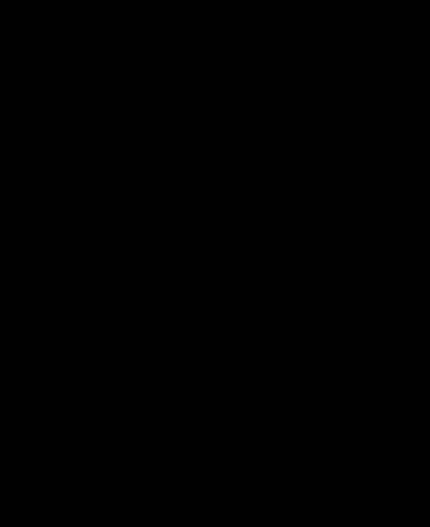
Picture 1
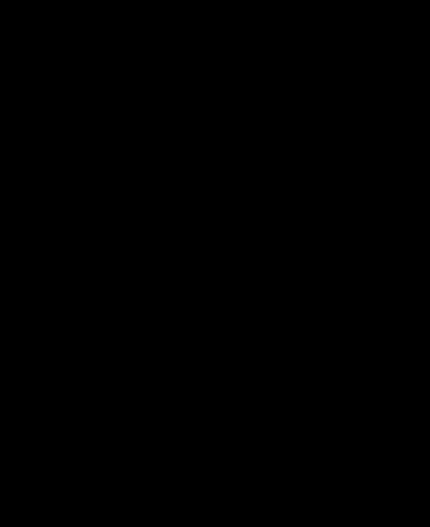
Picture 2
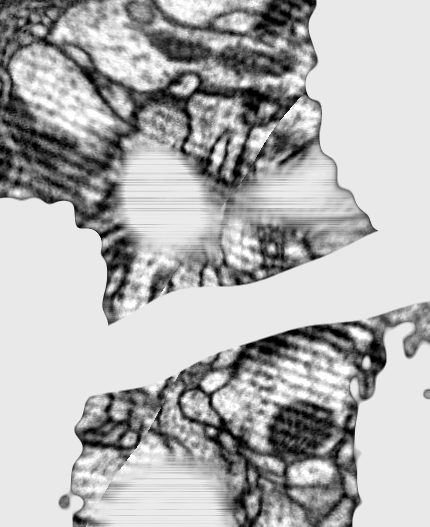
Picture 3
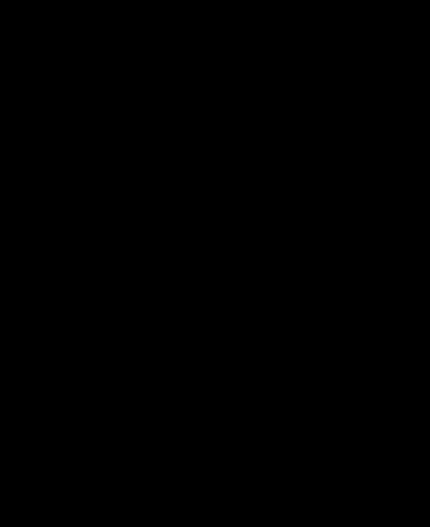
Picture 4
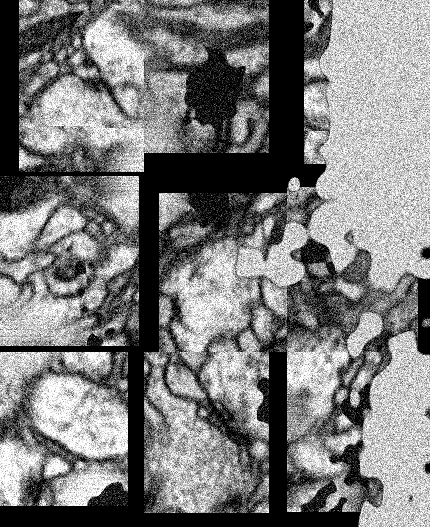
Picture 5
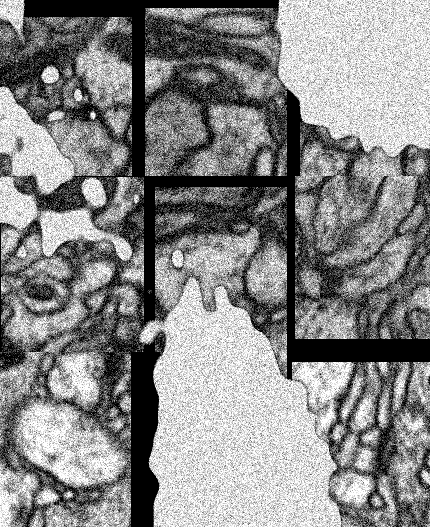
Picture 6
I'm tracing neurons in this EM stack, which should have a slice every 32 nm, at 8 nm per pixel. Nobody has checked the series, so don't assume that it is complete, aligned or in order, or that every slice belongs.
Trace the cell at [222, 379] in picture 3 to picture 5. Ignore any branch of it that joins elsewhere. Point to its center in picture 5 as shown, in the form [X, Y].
[193, 355]

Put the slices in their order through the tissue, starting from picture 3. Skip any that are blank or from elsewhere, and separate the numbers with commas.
3, 5, 6

